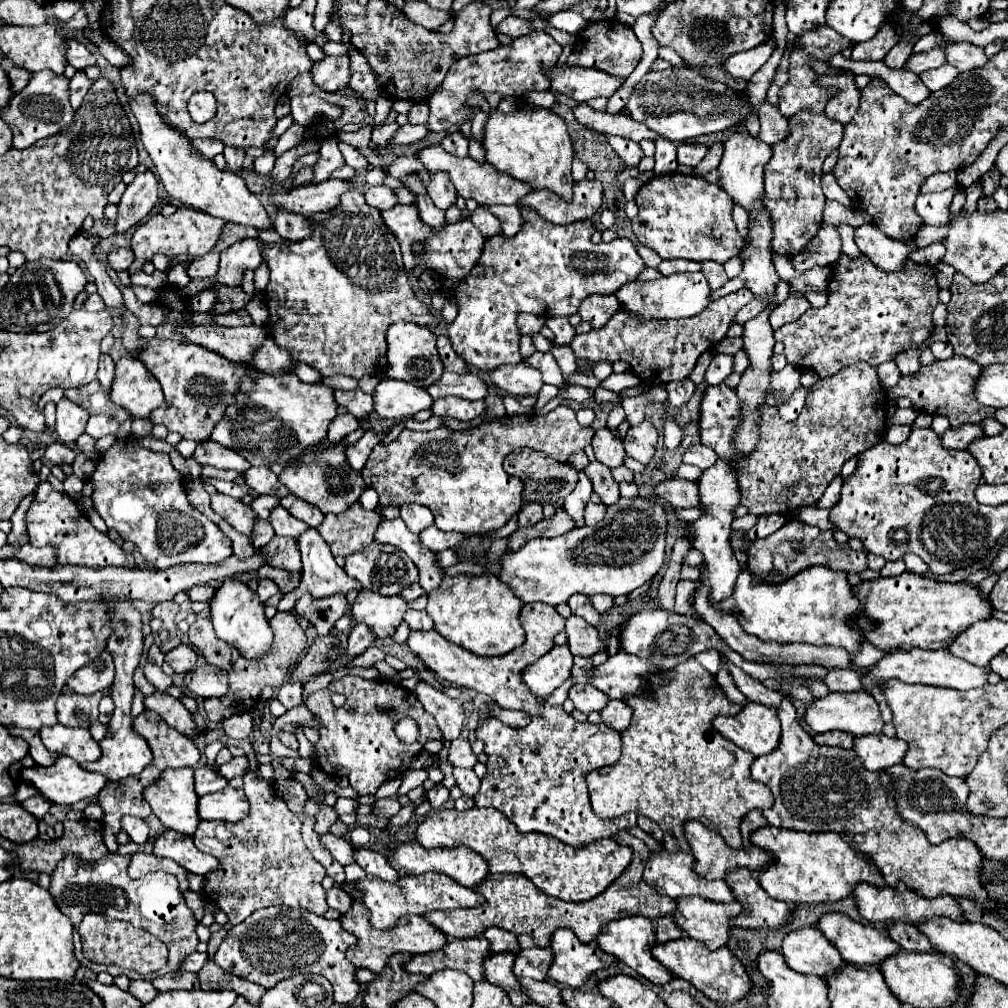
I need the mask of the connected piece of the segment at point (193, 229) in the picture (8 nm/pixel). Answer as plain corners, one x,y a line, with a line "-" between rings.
179,207
171,217
163,217
159,211
151,213
145,223
141,223
133,237
131,237
131,249
135,253
135,263
127,269
129,275
137,273
143,269
145,261
151,261
153,255
169,255
169,257
179,257
179,255
189,255
193,261
211,253
217,245
217,239
221,237
223,231
223,219
215,219
211,215
201,215
199,211
191,207

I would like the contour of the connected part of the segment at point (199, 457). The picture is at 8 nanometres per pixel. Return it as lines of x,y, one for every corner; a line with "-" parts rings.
215,441
199,443
193,457
201,465
213,465
217,469
235,469
239,473
243,473
251,467
251,463
247,463
247,459
243,459
239,453
219,445

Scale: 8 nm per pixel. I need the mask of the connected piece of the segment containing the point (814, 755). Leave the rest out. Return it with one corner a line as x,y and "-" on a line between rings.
721,657
721,667
731,673
747,701
776,708
781,723
779,745
771,753
757,757
751,765
751,777
765,783
775,797
773,807
763,813
769,825
807,833
837,831
841,835
861,835
863,841
859,849
871,855
887,885
897,887
899,883
905,883
907,889
927,899
953,895
969,899
985,911
997,911
1001,915
1007,911
1003,903
989,899
983,887
981,871
985,855
975,843
967,839
949,839
939,845
929,843
919,827
911,825
897,813
895,785
887,771
867,771
853,749
847,751
843,747
817,745
799,725
797,711
789,699
783,699
779,691
765,687
727,657

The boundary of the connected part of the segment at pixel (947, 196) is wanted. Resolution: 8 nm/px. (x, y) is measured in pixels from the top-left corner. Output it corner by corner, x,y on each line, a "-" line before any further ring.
955,185
951,189
937,191
937,193
919,193
919,197
915,201
915,209
923,217
923,223
927,223
927,225
949,223
949,205
953,201
953,195
959,191
967,193
967,187

